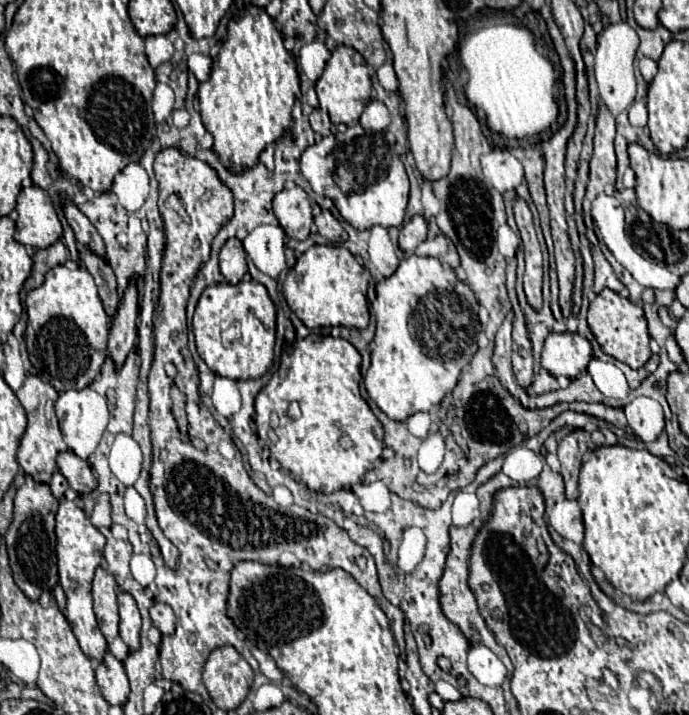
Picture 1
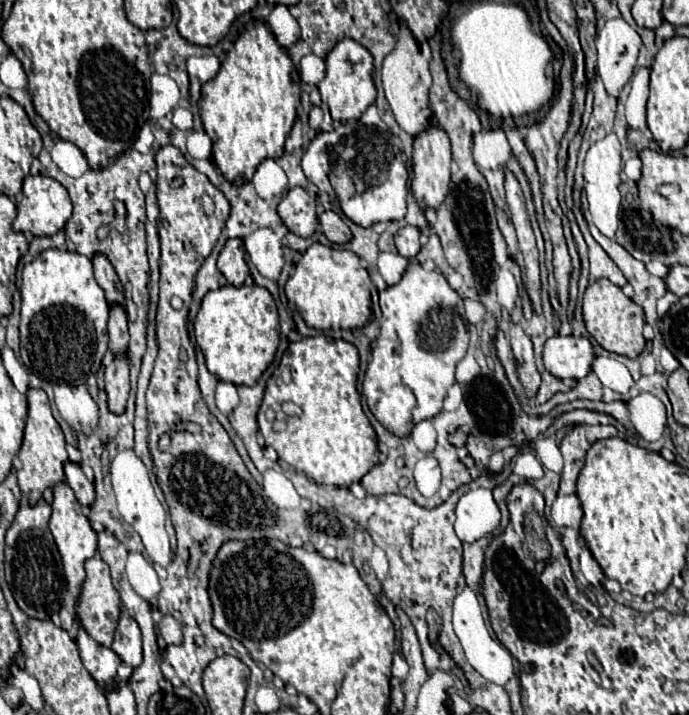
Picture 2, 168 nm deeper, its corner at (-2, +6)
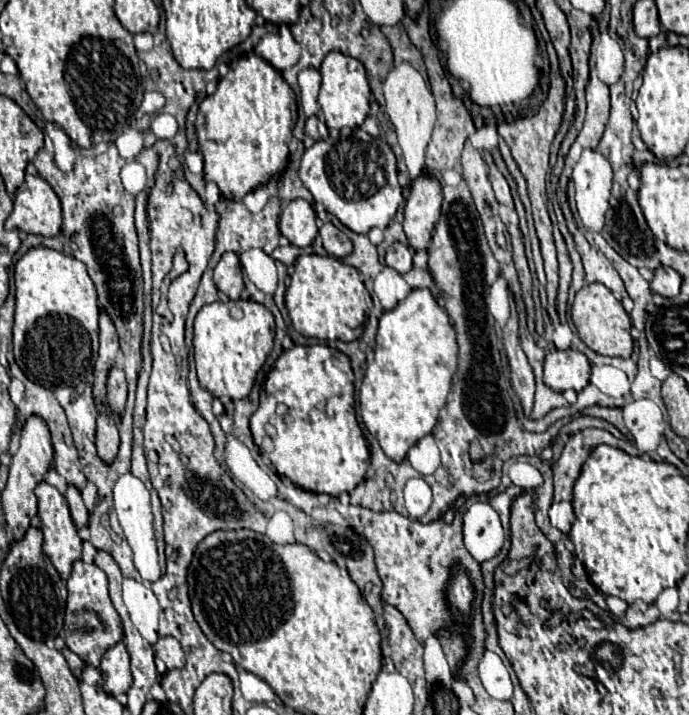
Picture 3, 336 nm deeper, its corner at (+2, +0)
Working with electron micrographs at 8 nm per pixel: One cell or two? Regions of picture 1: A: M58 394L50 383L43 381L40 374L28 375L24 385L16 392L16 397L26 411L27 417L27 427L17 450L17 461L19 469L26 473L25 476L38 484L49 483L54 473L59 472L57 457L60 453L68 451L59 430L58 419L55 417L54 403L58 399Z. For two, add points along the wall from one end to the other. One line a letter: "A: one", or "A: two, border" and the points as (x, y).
A: one

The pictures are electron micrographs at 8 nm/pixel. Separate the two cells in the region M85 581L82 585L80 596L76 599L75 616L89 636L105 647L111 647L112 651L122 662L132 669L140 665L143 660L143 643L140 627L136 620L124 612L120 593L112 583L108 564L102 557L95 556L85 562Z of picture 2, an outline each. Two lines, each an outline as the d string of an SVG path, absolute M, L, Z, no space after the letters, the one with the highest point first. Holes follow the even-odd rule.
M95 556L95 558L85 562L85 571L84 585L82 585L80 596L76 599L75 616L89 636L96 640L96 643L111 647L118 621L121 613L124 612L120 593L114 587L110 569L102 557Z
M122 612L113 636L112 651L132 669L143 660L143 643L140 627L136 620Z

